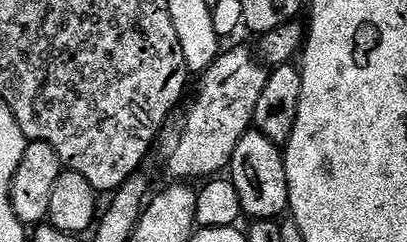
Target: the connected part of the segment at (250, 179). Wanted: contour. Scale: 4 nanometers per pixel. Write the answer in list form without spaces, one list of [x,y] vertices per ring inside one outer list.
[[[245,133],[235,147],[235,155],[229,160],[228,172],[235,191],[239,191],[241,211],[246,218],[272,221],[286,216],[289,209],[289,184],[282,146],[271,143],[271,139],[262,133]]]

